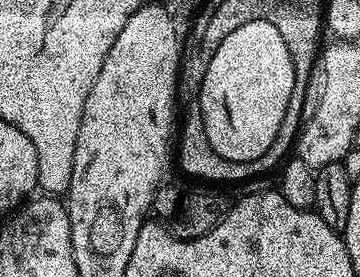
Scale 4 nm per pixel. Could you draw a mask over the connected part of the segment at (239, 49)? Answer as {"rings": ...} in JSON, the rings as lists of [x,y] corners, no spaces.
{"rings":[[[257,19],[232,29],[208,61],[202,89],[196,95],[211,149],[220,157],[241,163],[260,157],[280,133],[293,88],[292,57],[274,23]]]}

